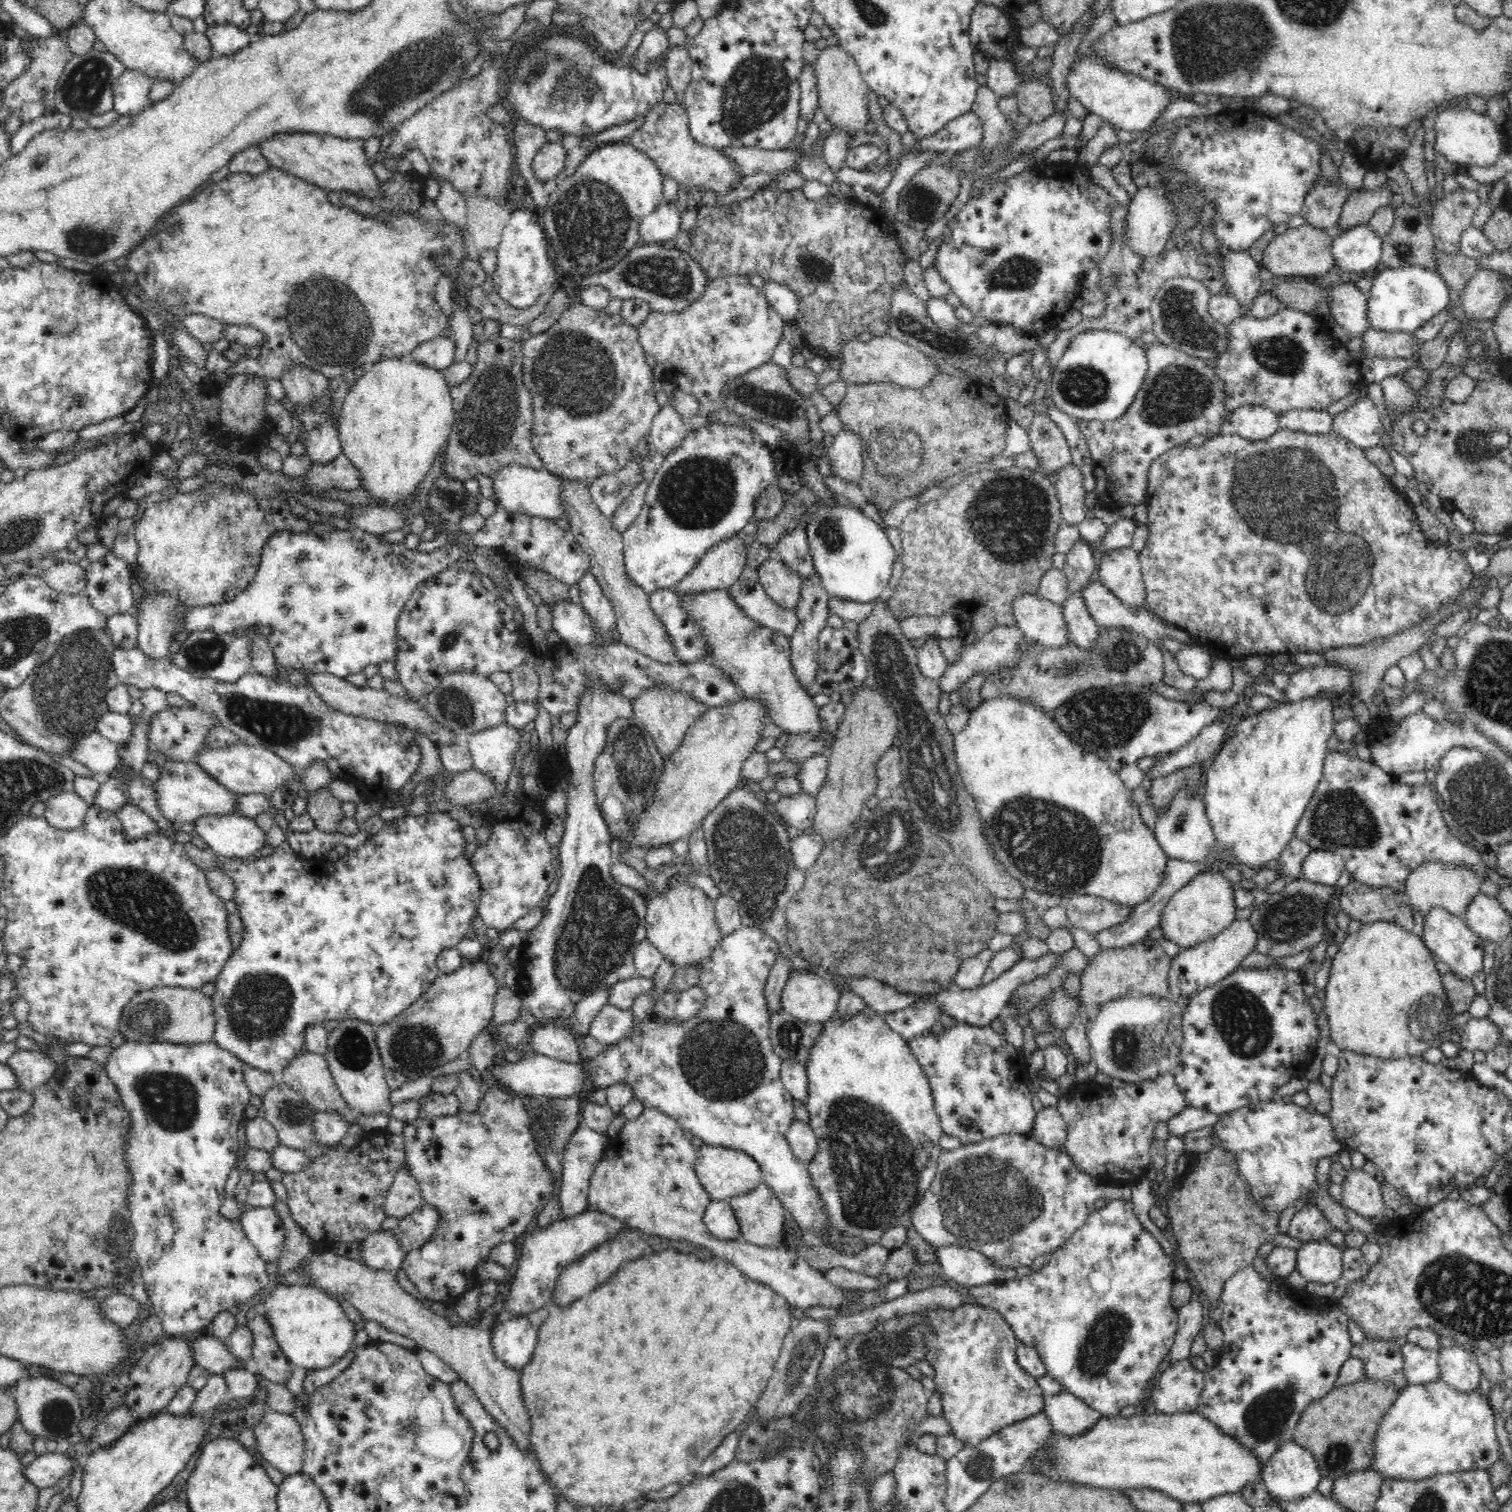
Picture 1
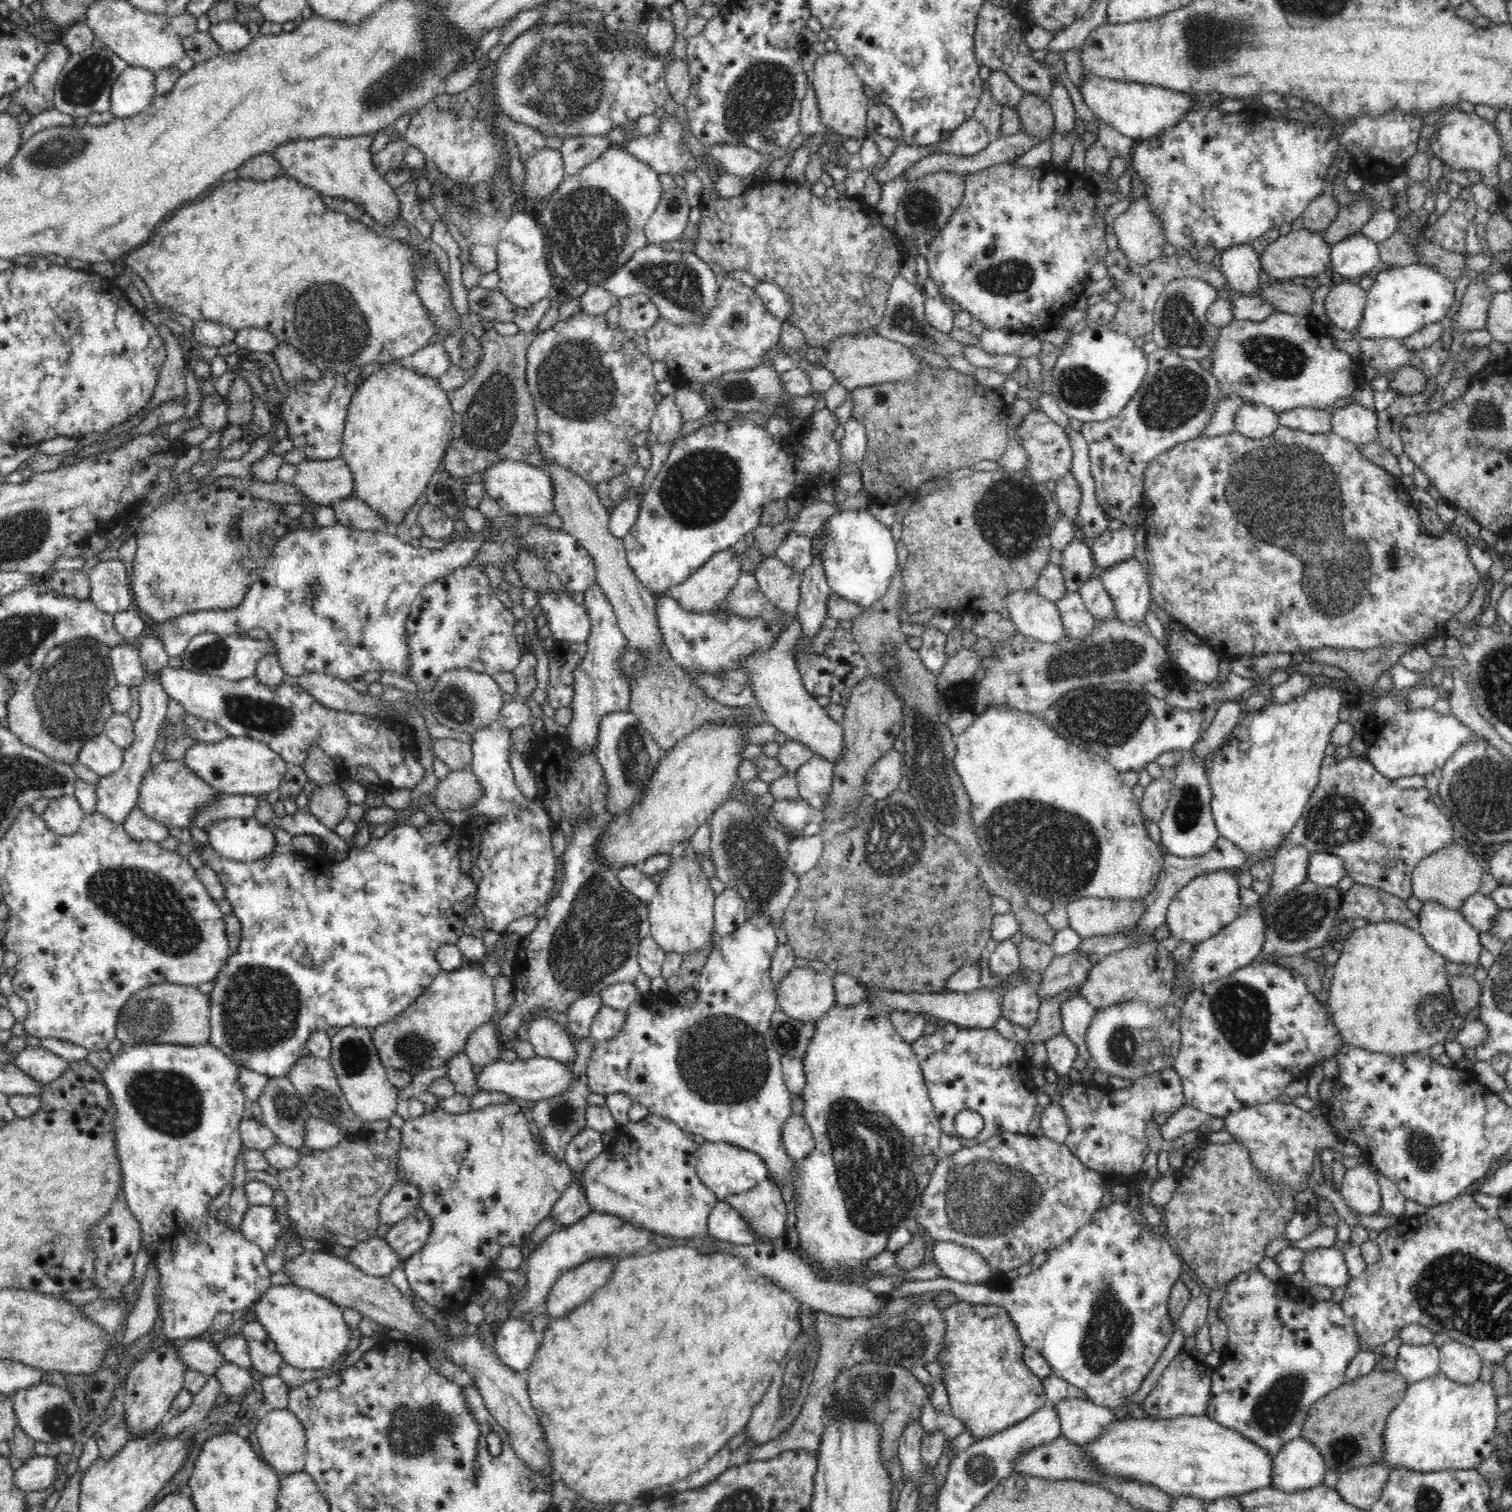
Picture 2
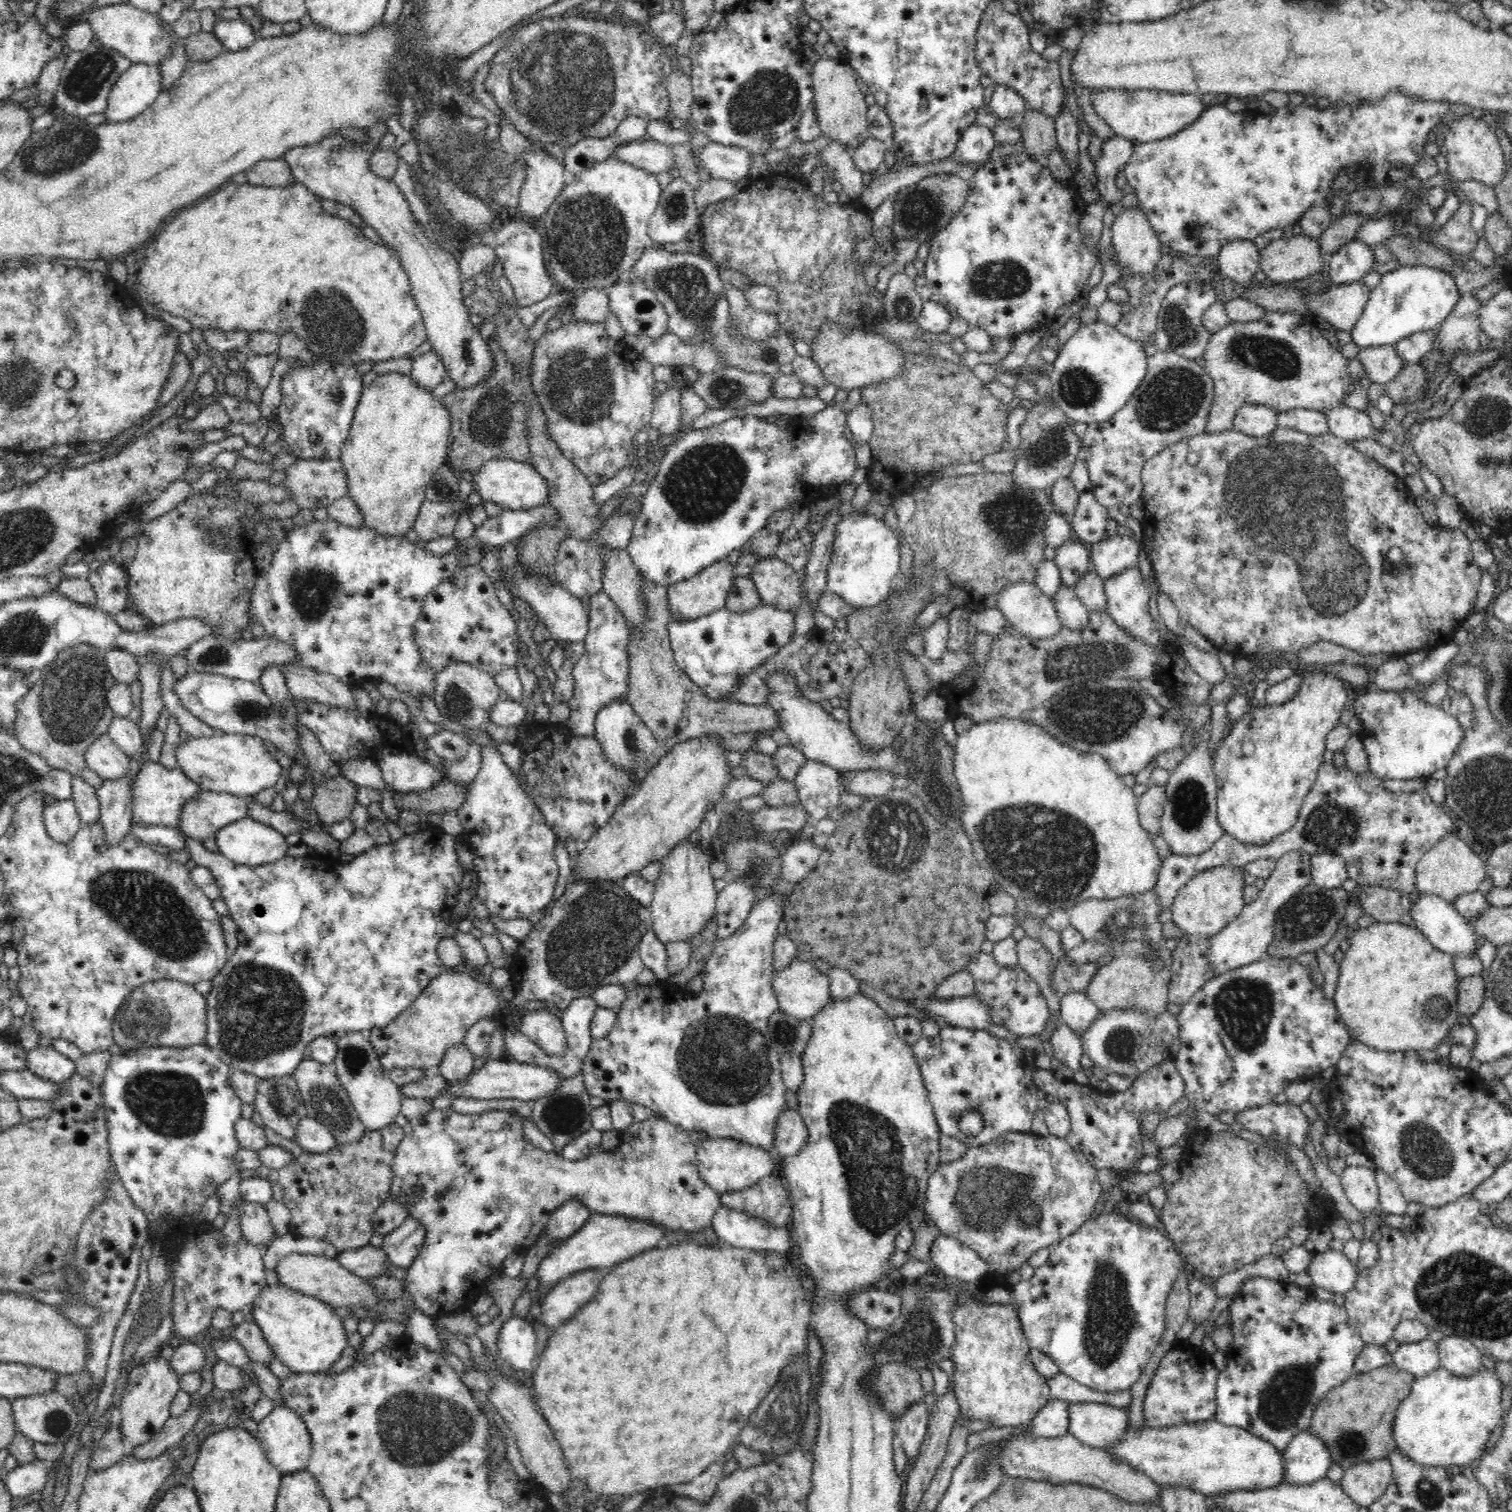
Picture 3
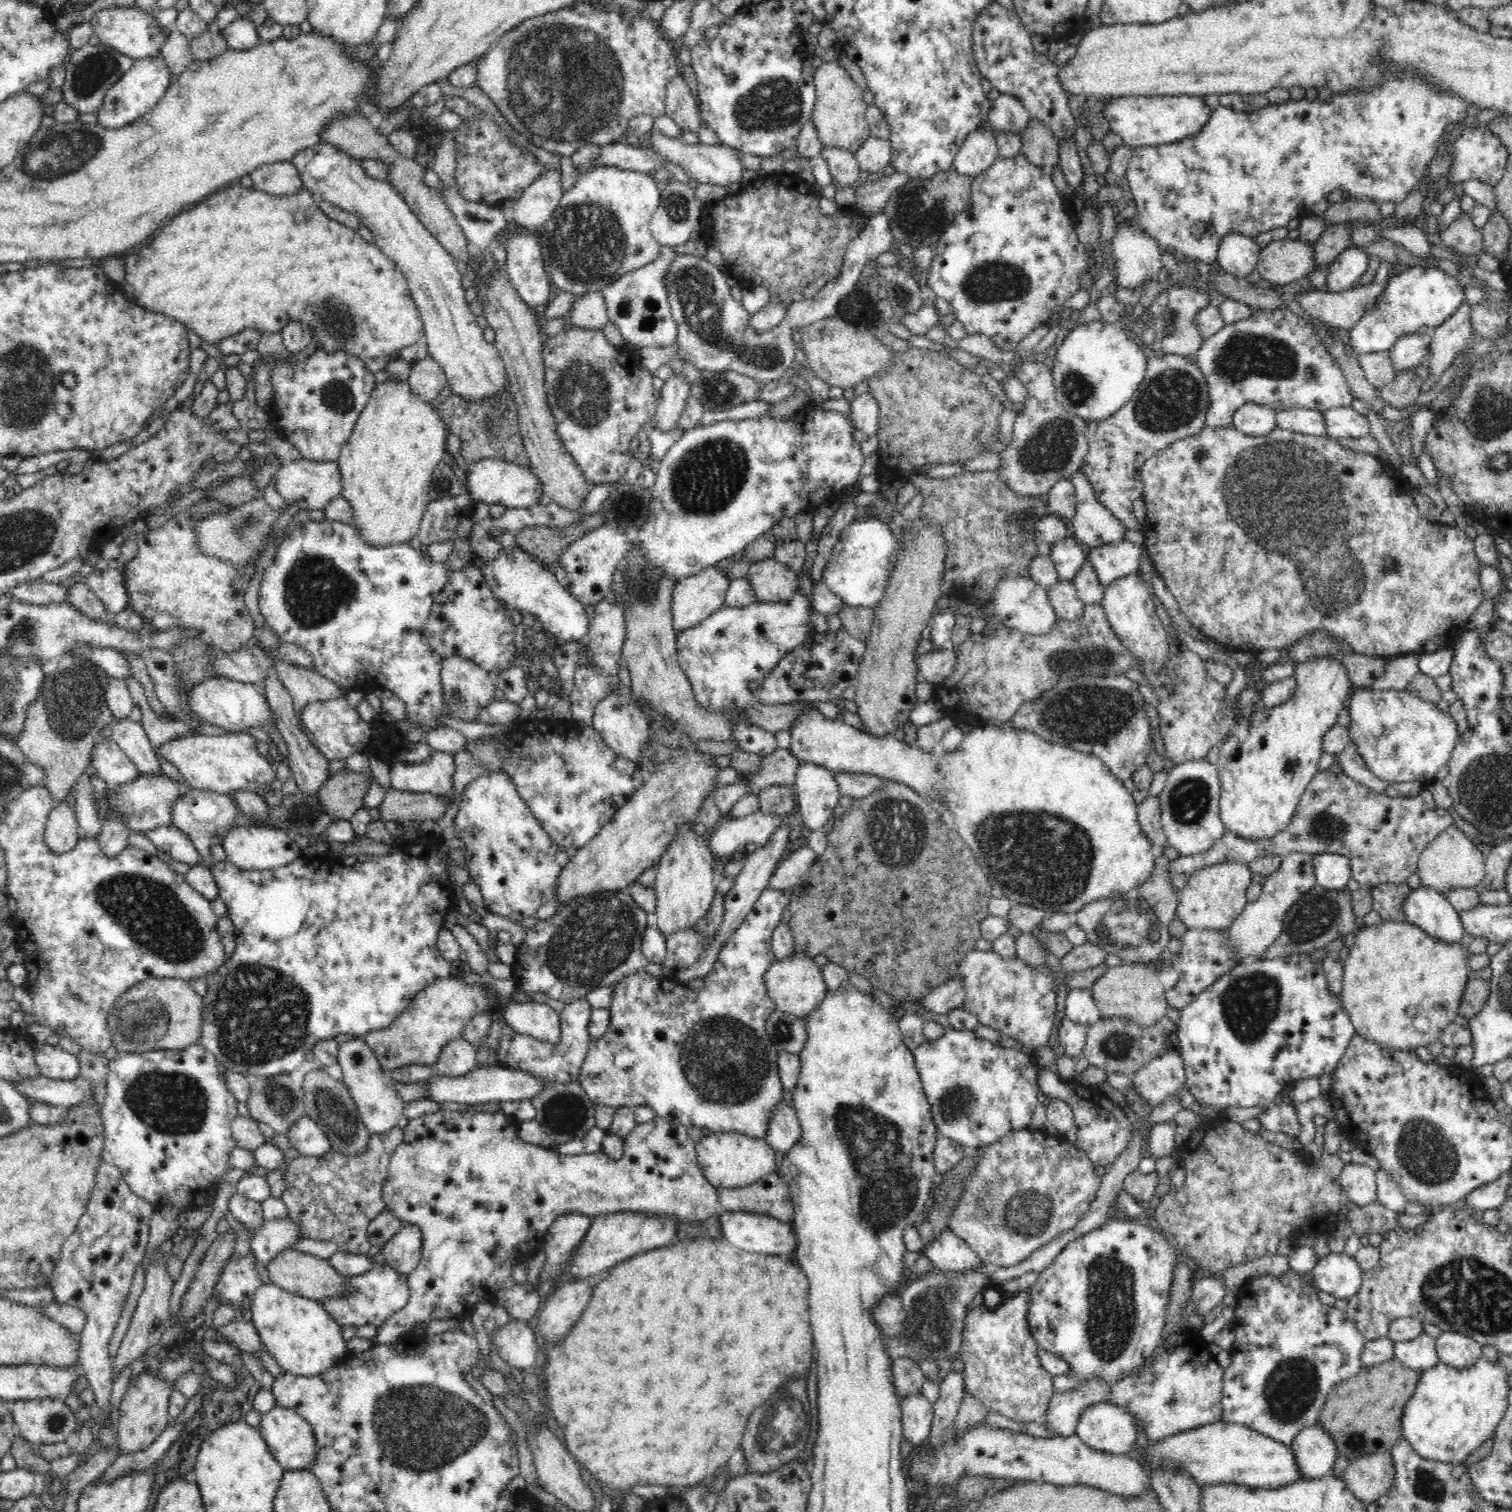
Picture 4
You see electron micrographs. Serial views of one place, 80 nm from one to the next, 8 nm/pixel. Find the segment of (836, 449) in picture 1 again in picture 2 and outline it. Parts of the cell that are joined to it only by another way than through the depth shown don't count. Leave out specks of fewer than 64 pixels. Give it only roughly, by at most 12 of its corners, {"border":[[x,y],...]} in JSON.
{"border":[[851,417],[839,441],[845,466],[860,464],[867,451],[866,429]]}

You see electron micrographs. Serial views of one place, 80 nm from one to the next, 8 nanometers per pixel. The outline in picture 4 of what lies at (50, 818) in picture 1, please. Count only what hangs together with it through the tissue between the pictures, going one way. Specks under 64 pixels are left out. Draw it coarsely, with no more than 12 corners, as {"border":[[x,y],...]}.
{"border":[[59,801],[48,814],[44,842],[54,853],[79,839],[75,809]]}

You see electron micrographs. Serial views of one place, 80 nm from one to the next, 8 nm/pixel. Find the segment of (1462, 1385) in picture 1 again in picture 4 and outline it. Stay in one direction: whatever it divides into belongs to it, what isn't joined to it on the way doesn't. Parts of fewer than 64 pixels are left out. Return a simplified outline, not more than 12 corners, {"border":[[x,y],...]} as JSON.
{"border":[[1459,1332],[1436,1339],[1439,1362],[1472,1368],[1482,1345]]}

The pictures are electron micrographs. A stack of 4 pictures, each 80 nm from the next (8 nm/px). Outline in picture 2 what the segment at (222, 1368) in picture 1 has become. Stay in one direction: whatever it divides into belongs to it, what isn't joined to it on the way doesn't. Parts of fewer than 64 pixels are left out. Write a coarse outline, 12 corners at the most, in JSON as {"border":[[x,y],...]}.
{"border":[[208,1340],[180,1342],[178,1353],[188,1369],[214,1375],[227,1363]]}

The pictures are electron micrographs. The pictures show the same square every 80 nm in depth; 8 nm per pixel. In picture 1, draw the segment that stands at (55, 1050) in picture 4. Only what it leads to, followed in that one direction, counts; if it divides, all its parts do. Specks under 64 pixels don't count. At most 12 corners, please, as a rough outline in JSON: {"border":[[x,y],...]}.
{"border":[[17,1050],[5,1062],[19,1089],[33,1091],[58,1064],[40,1050]]}

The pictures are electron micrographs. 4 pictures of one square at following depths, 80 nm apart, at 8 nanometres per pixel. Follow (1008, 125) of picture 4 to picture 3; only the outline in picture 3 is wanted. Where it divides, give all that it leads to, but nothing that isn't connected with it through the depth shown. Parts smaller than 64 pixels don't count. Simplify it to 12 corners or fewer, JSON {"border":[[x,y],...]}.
{"border":[[994,84],[989,103],[998,120],[1022,118],[1026,101],[1008,85]]}

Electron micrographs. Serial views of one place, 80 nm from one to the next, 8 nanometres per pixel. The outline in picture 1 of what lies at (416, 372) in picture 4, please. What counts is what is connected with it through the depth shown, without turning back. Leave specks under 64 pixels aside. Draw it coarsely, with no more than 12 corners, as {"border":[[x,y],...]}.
{"border":[[438,336],[412,350],[416,361],[435,369],[454,363],[454,336]]}

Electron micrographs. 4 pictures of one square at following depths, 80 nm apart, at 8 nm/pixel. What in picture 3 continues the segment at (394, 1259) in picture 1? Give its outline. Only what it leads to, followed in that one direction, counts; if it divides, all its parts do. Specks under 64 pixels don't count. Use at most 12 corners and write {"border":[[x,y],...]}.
{"border":[[365,1244],[336,1256],[344,1269],[362,1278],[388,1274],[388,1255]]}

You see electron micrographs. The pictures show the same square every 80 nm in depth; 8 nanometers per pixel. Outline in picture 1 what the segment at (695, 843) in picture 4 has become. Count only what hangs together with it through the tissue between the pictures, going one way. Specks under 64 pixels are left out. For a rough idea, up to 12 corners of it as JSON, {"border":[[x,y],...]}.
{"border":[[688,883],[651,896],[647,939],[676,968],[724,937],[715,901]]}

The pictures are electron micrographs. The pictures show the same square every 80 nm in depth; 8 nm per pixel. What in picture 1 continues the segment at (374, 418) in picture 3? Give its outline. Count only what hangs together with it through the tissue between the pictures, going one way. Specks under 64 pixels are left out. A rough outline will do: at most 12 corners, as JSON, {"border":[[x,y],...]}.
{"border":[[369,365],[338,418],[376,504],[400,510],[455,423],[443,370]]}

